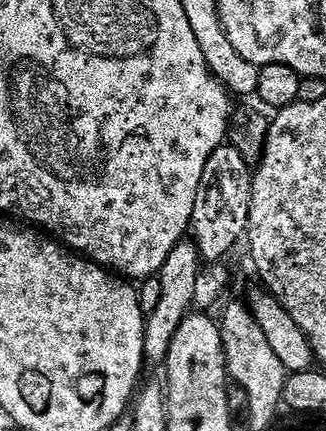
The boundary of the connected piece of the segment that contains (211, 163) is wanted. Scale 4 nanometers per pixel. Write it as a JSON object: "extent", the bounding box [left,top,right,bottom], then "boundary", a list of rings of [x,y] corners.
{"extent":[192,144,252,264],"boundary":[[[228,144],[220,145],[208,160],[200,188],[196,192],[196,204],[192,212],[192,241],[198,246],[203,263],[218,264],[234,250],[238,241],[243,241],[250,228],[252,208],[252,168],[244,164],[240,152]]]}

